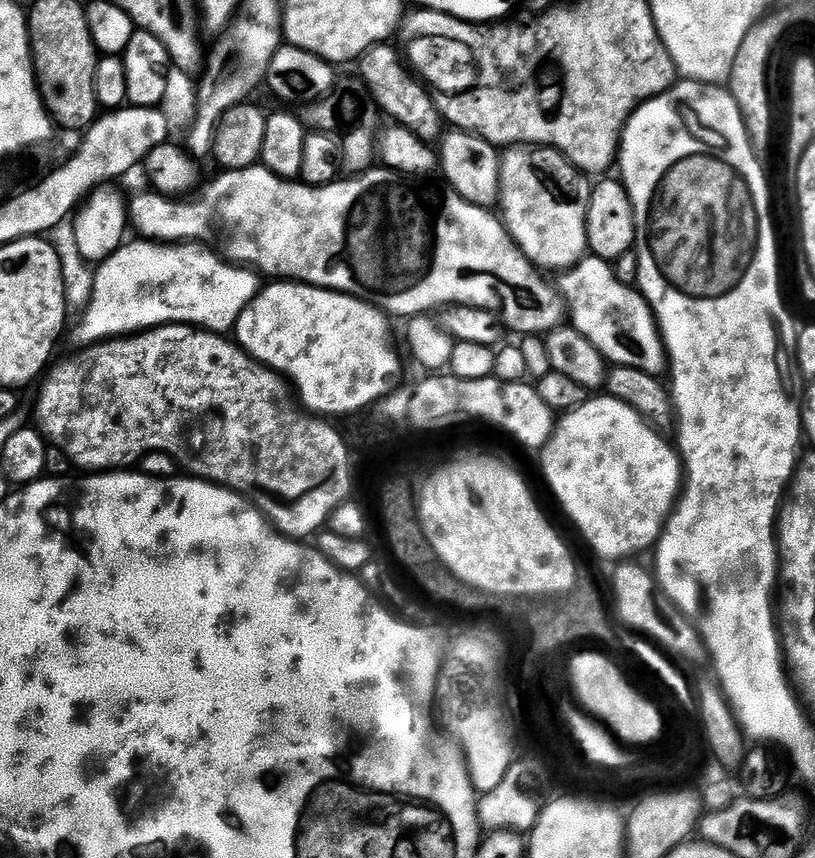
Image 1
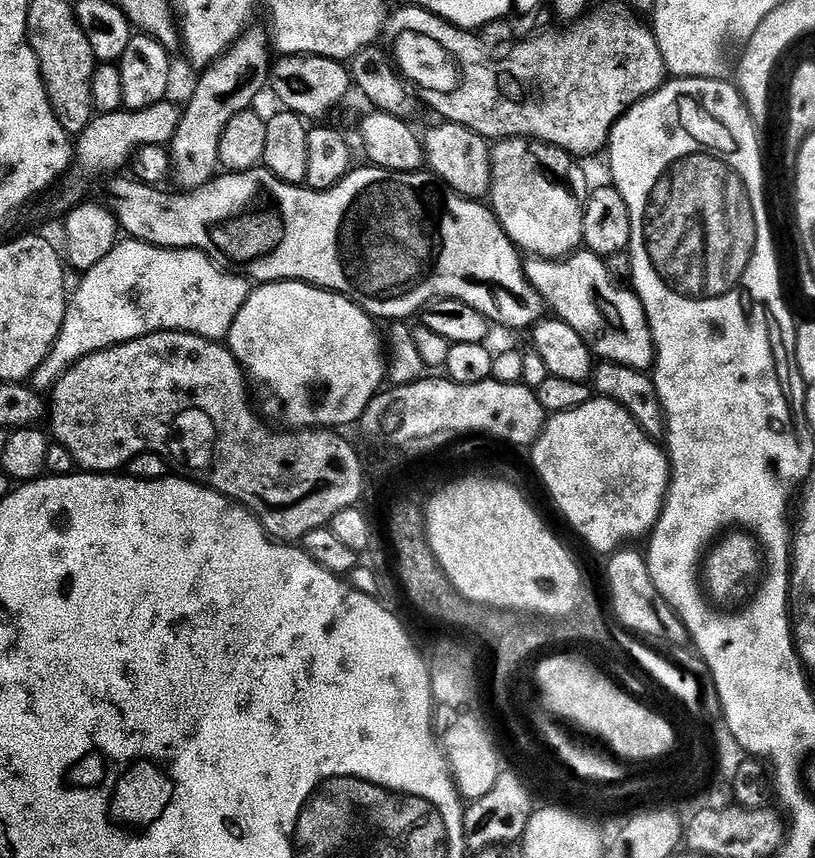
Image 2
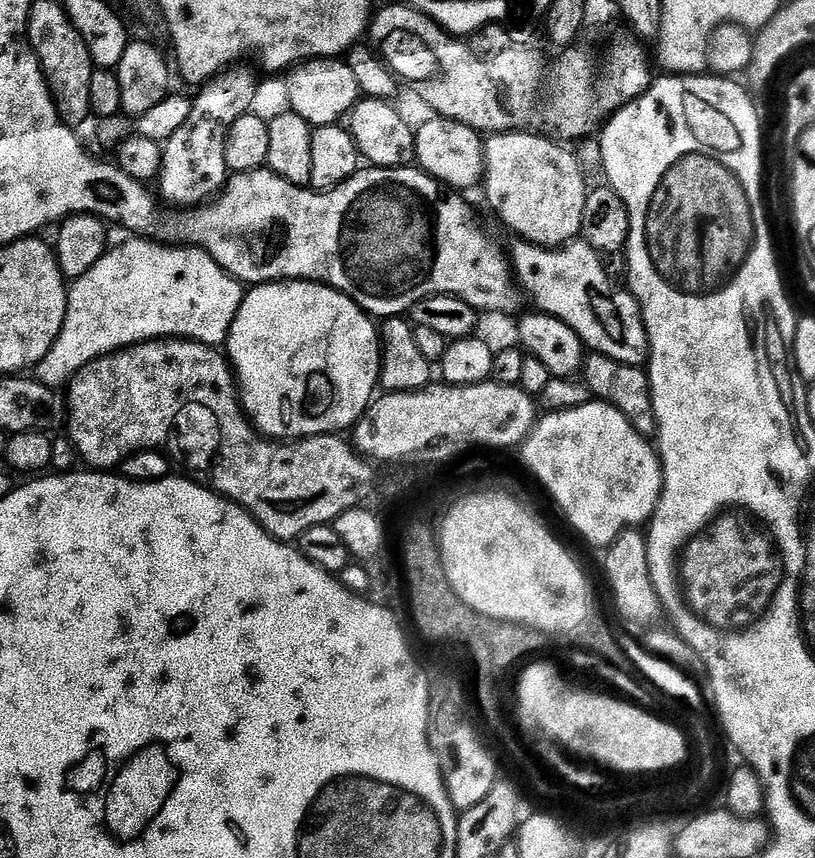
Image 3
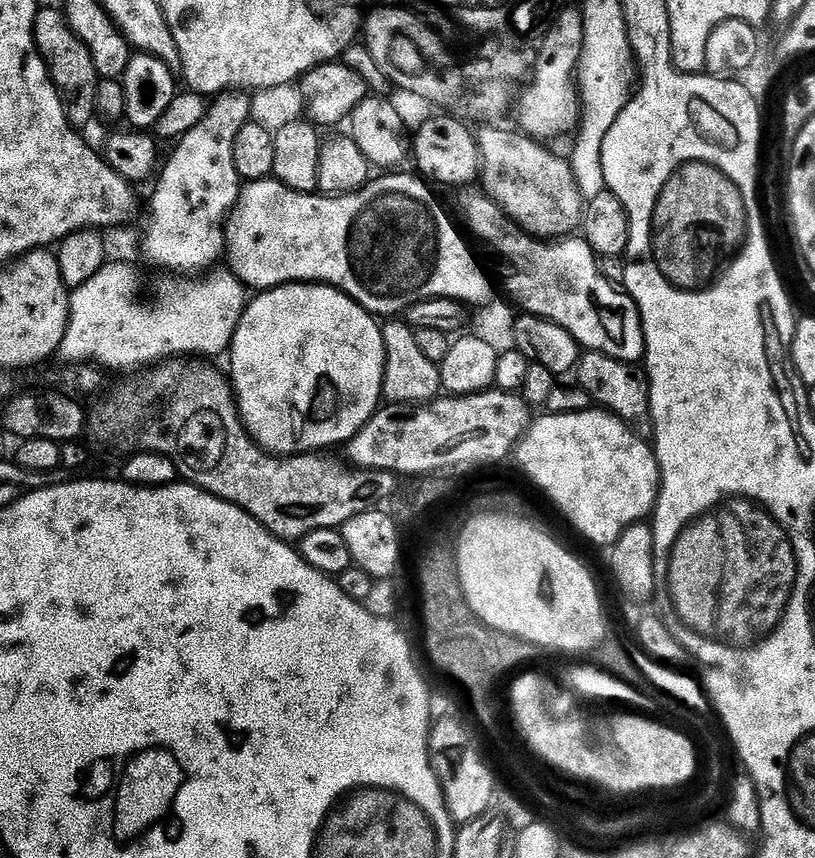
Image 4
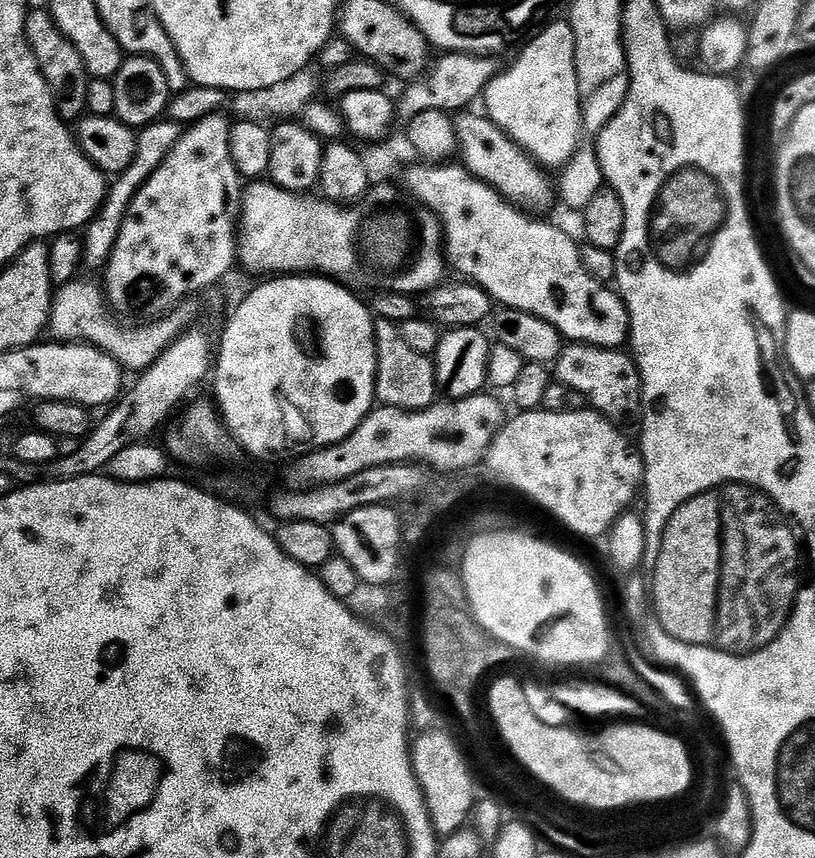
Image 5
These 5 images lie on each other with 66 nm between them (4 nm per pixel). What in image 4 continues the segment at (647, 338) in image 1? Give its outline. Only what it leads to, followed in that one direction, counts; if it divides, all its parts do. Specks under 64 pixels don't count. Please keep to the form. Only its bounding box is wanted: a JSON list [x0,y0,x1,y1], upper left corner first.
[456,190,644,362]

